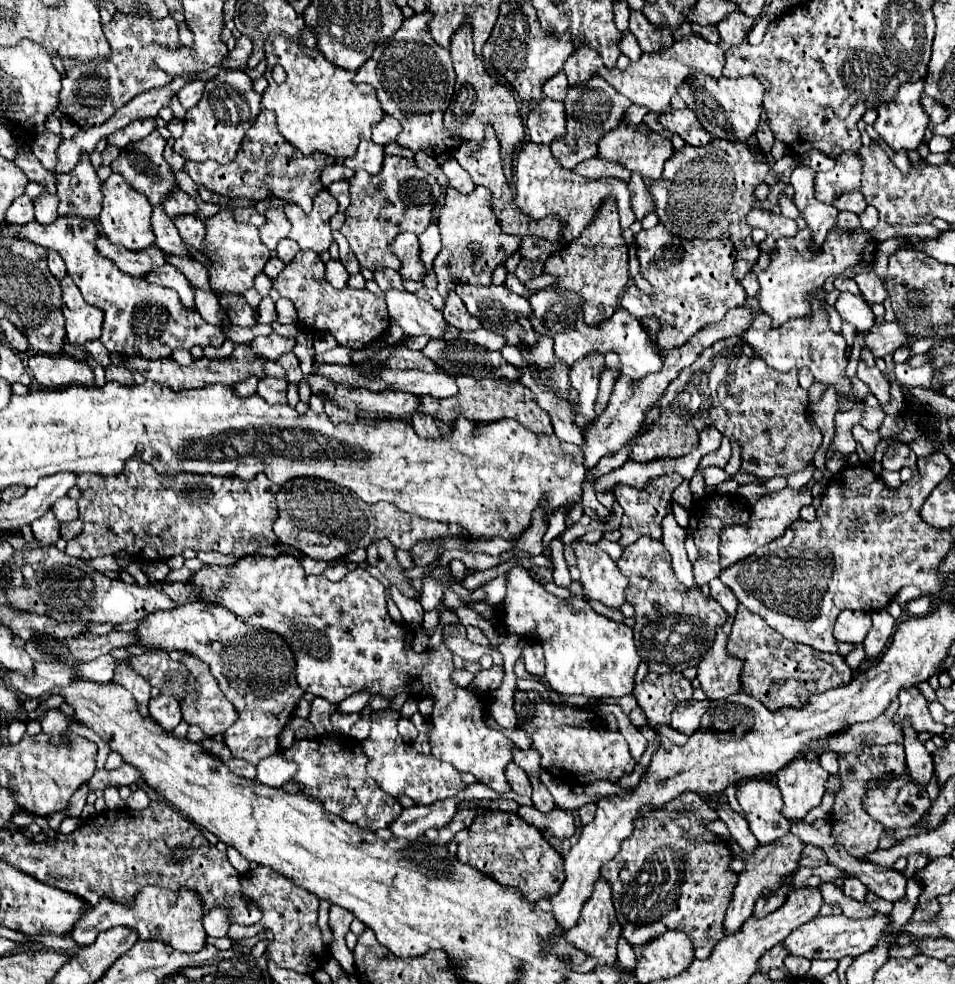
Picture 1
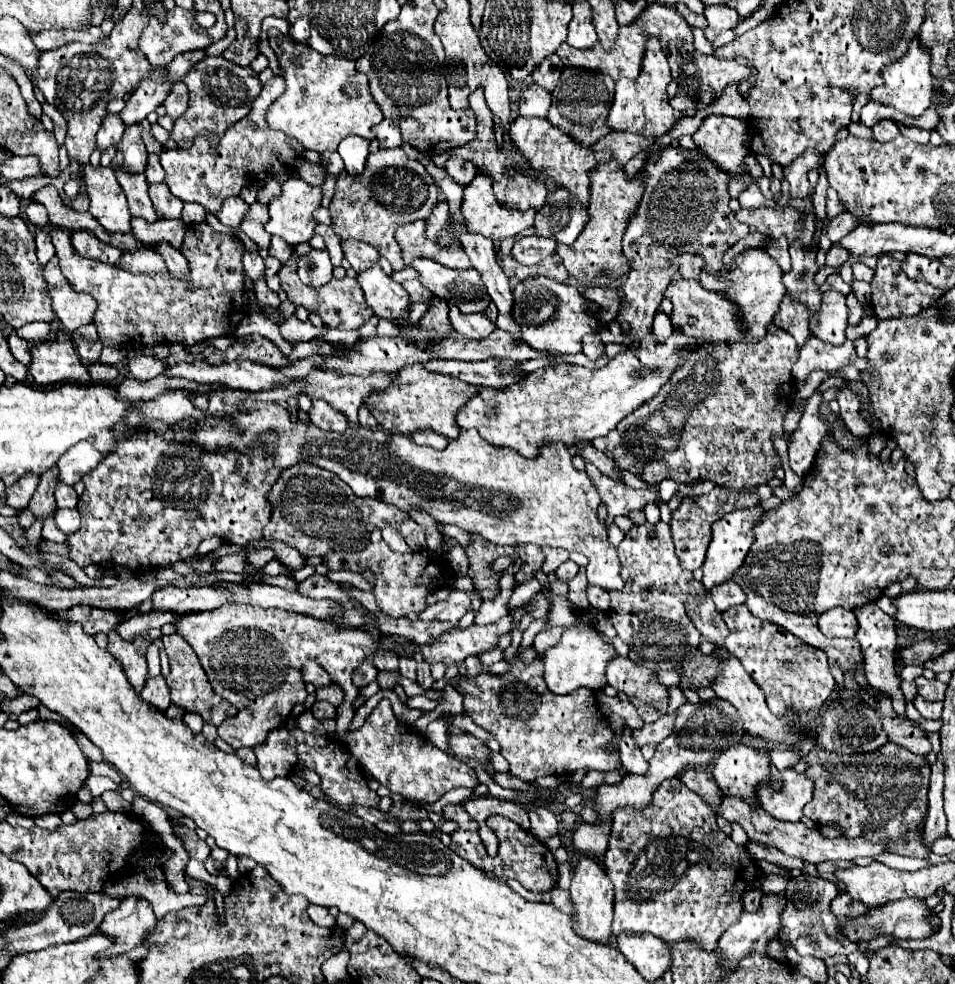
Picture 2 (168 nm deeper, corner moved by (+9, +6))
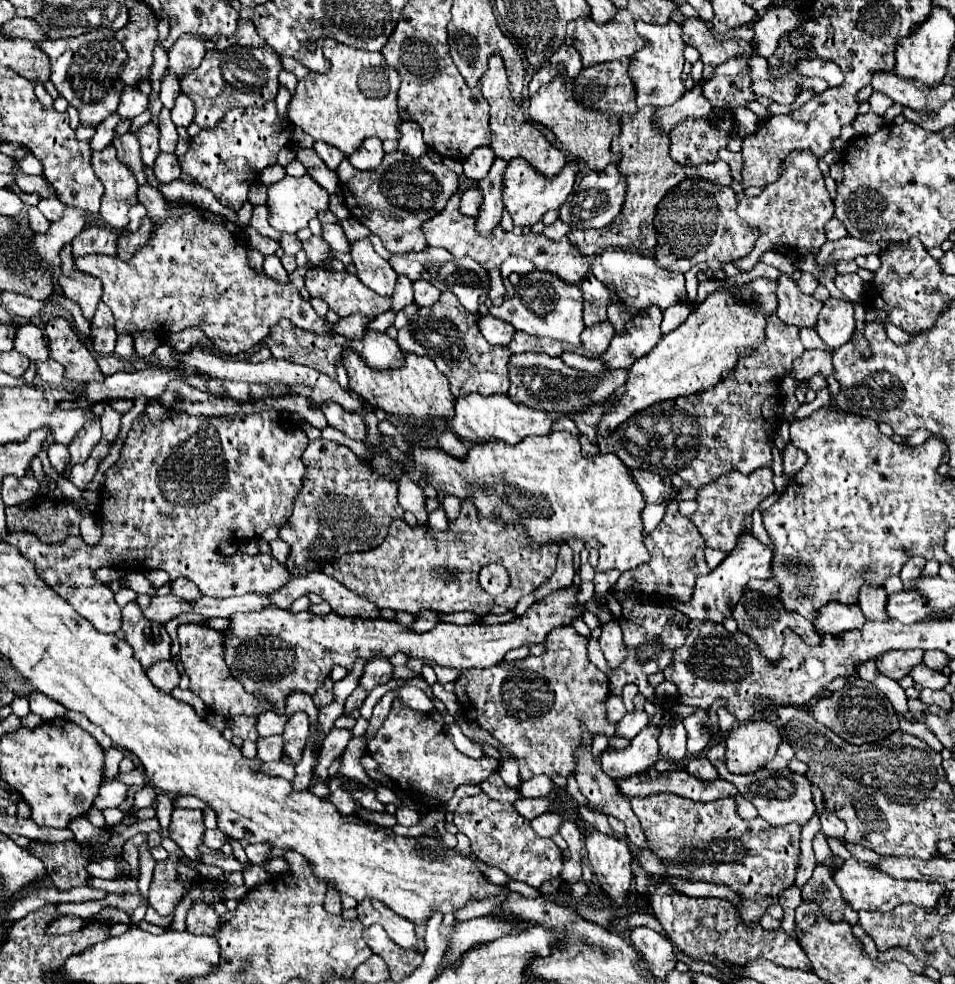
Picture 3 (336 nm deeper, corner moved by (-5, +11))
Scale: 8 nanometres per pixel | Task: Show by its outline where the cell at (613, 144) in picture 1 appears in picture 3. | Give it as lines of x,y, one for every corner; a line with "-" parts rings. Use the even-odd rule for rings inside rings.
638,21
636,31
640,37
646,39
646,45
636,51
634,65
630,65
630,77
634,77
634,85
638,89
636,103
642,105
654,105
654,107
666,107
678,101
682,93
686,91
686,85
682,81
682,67
684,67
684,41
682,41
682,29
676,21
668,21
664,25
652,25

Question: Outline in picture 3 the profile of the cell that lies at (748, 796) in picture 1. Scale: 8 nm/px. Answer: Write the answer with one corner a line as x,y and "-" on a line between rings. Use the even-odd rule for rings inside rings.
748,721
736,725
726,739
726,767
732,773
752,773
768,763
782,737
772,721

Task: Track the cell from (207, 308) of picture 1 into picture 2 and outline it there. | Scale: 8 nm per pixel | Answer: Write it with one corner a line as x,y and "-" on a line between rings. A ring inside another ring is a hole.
160,242
156,244
158,246
158,252
162,254
168,270
172,276
176,276
178,280
188,280
190,272
188,272
188,262
184,258
184,254
180,254
180,250
174,250
170,244
166,242

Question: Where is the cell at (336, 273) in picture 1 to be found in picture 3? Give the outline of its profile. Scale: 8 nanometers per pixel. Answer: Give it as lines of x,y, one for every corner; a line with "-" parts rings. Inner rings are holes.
314,235
308,241
304,241
304,251
308,255
308,261
314,263
314,267
320,267
322,261
334,259
332,249
320,237
314,237

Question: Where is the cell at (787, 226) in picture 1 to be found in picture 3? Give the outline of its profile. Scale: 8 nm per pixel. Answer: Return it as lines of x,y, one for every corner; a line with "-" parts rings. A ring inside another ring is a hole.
790,153
782,163
782,173
774,183
766,185
758,197
744,197
738,203
738,217
742,217
750,227
758,229
758,239
750,255
734,261
734,267
742,273
752,271
760,257
768,251
780,255
810,255
826,243
824,225
834,217
834,203
830,193
824,187
822,171
818,159
812,153

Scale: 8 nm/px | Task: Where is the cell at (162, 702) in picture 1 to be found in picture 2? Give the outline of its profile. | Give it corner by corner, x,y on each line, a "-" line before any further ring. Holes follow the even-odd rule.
156,676
156,678
148,678
144,690
140,692
142,700
156,706
160,712
164,712
170,706
170,690
166,686
164,676

